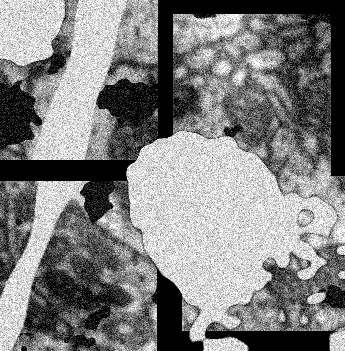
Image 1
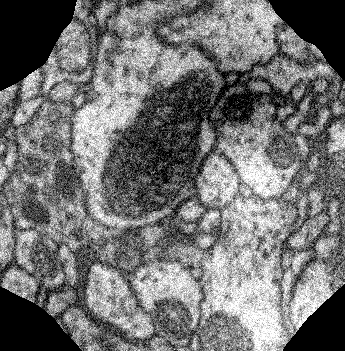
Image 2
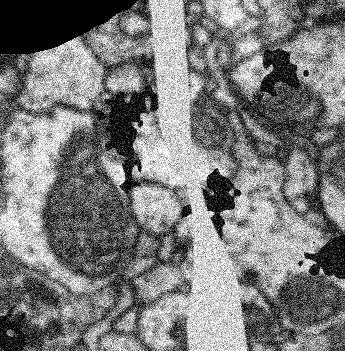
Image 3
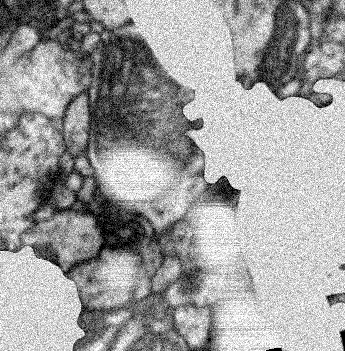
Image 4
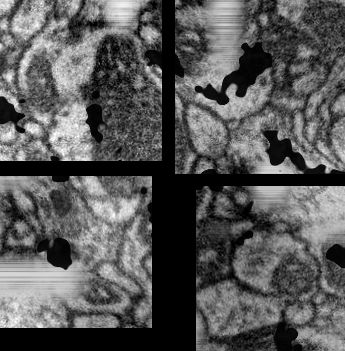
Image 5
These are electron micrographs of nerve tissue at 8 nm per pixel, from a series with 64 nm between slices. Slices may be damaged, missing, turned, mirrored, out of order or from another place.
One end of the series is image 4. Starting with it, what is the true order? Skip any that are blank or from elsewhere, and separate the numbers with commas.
4, 5, 2, 3, 1

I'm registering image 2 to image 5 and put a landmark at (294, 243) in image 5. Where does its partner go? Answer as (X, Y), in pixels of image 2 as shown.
(197, 290)

